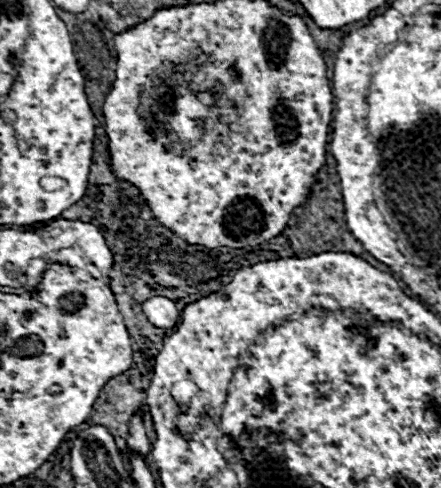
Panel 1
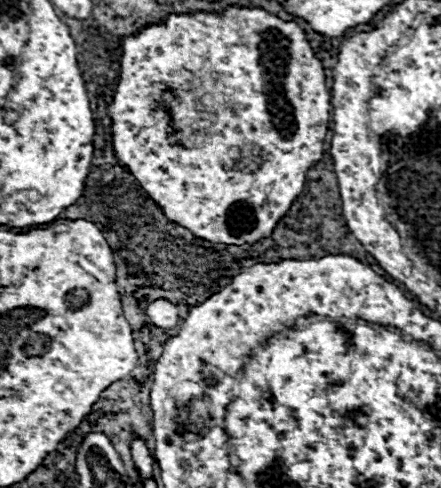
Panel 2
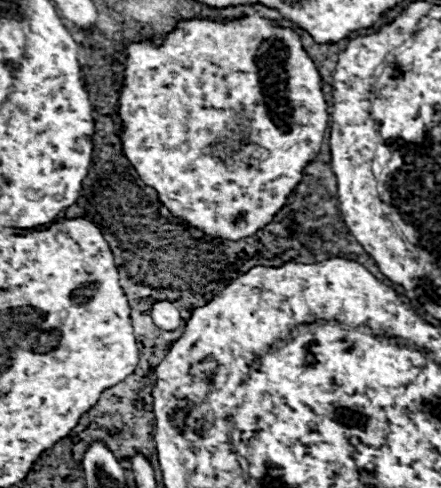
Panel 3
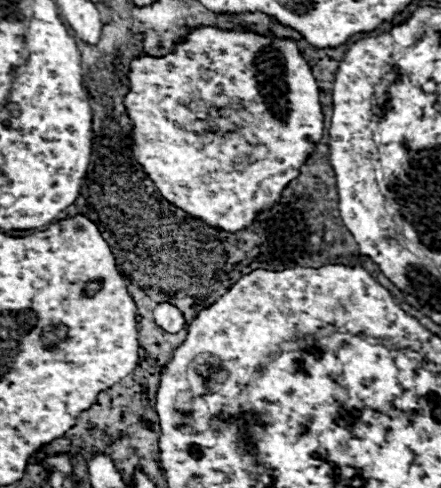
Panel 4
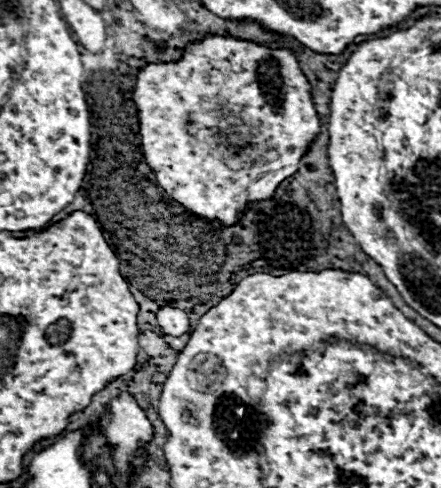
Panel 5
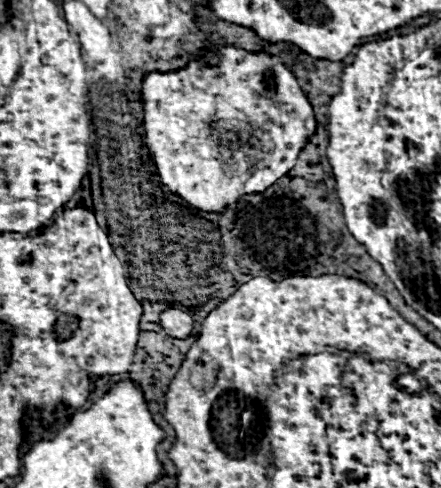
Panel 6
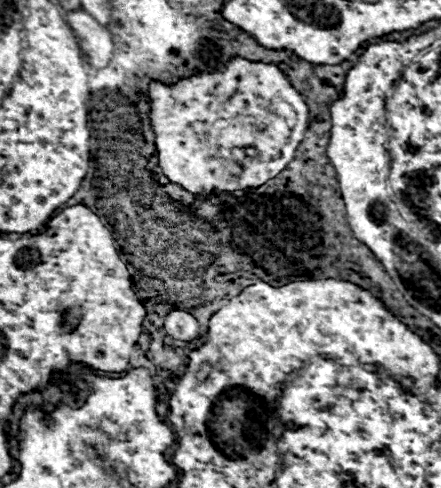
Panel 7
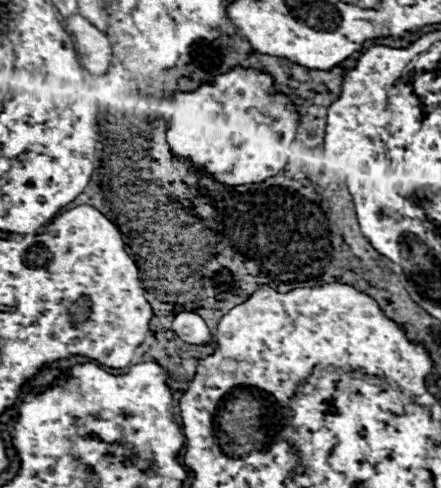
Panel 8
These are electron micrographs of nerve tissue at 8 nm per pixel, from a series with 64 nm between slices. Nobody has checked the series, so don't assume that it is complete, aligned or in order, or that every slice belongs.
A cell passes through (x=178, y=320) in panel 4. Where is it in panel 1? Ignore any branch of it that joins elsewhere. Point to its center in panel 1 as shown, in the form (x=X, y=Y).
(x=162, y=312)

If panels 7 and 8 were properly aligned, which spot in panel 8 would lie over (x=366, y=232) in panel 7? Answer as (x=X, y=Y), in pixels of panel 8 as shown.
(x=371, y=233)

